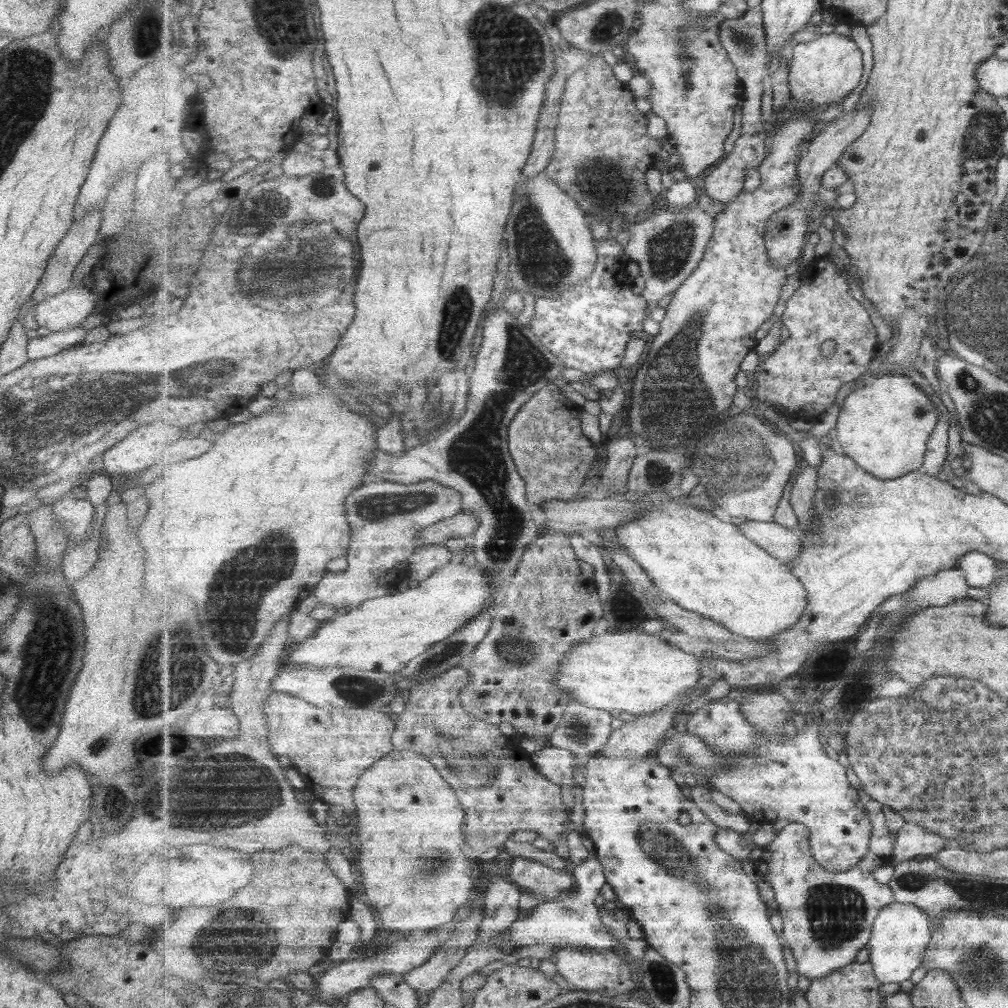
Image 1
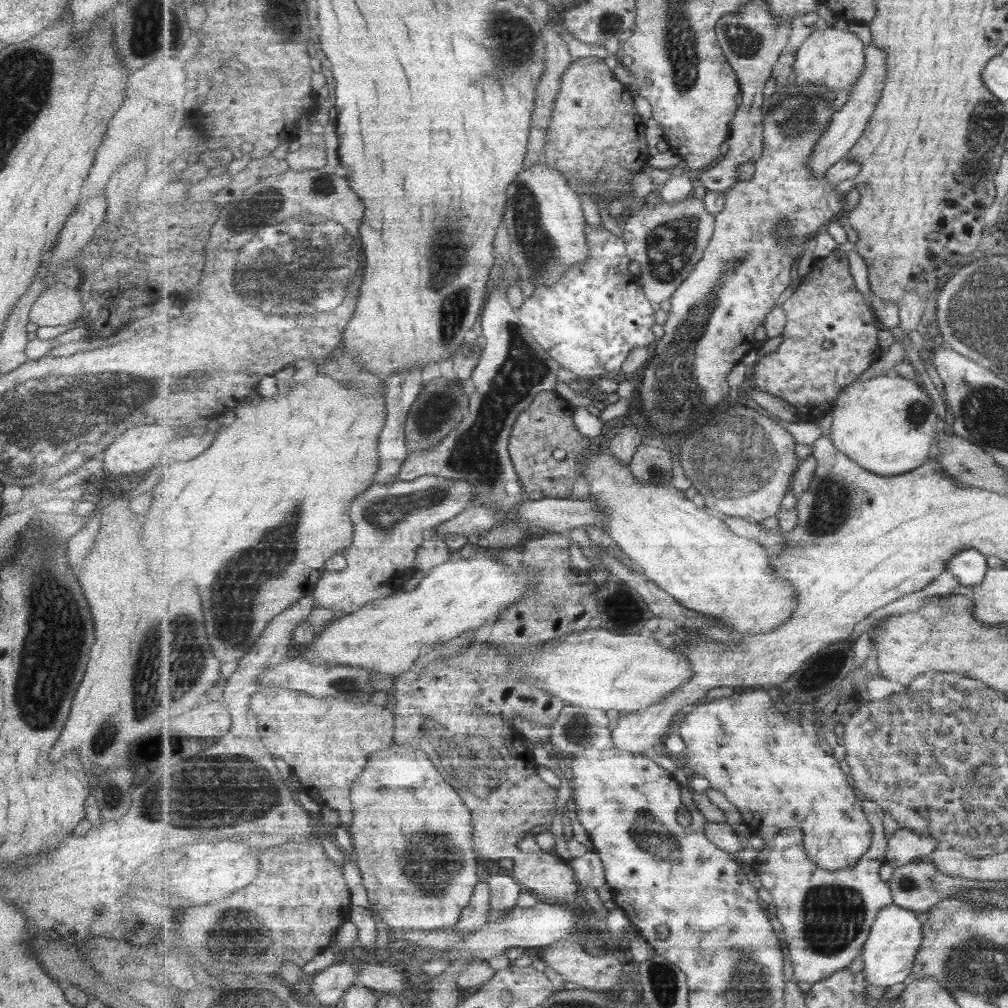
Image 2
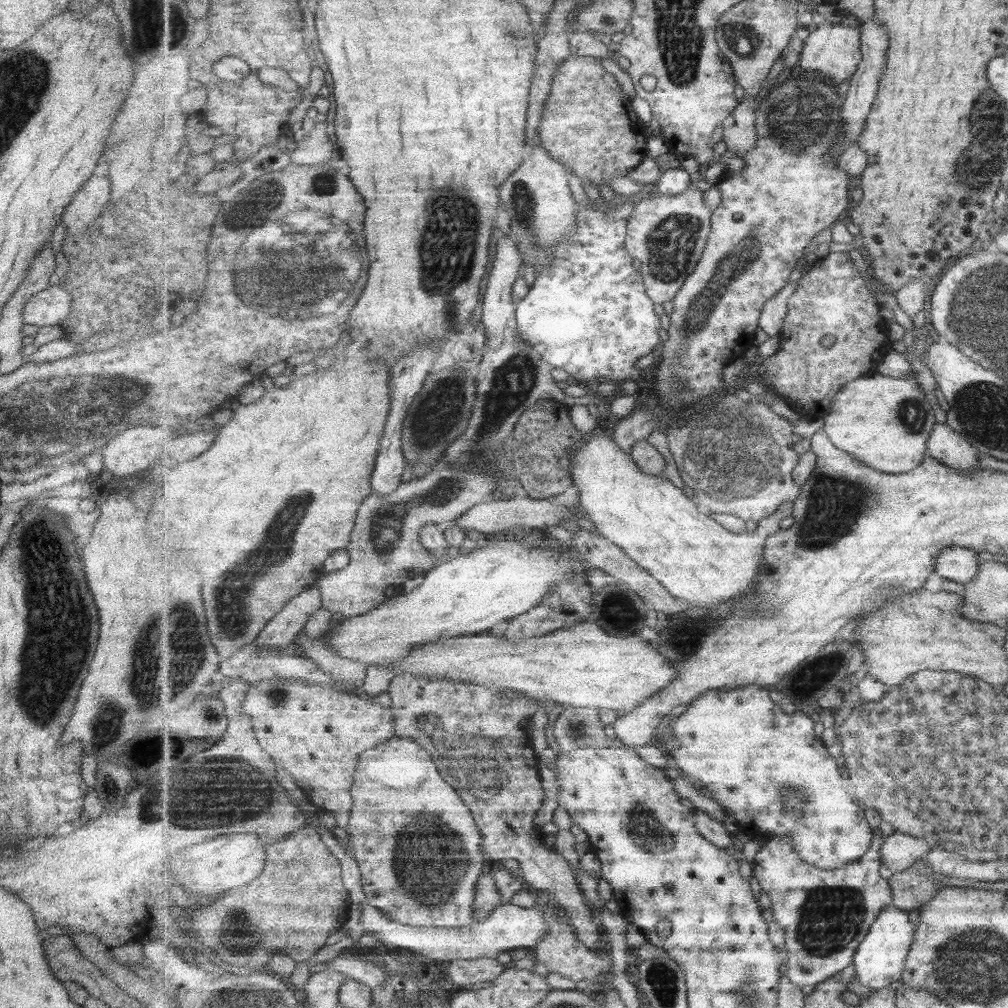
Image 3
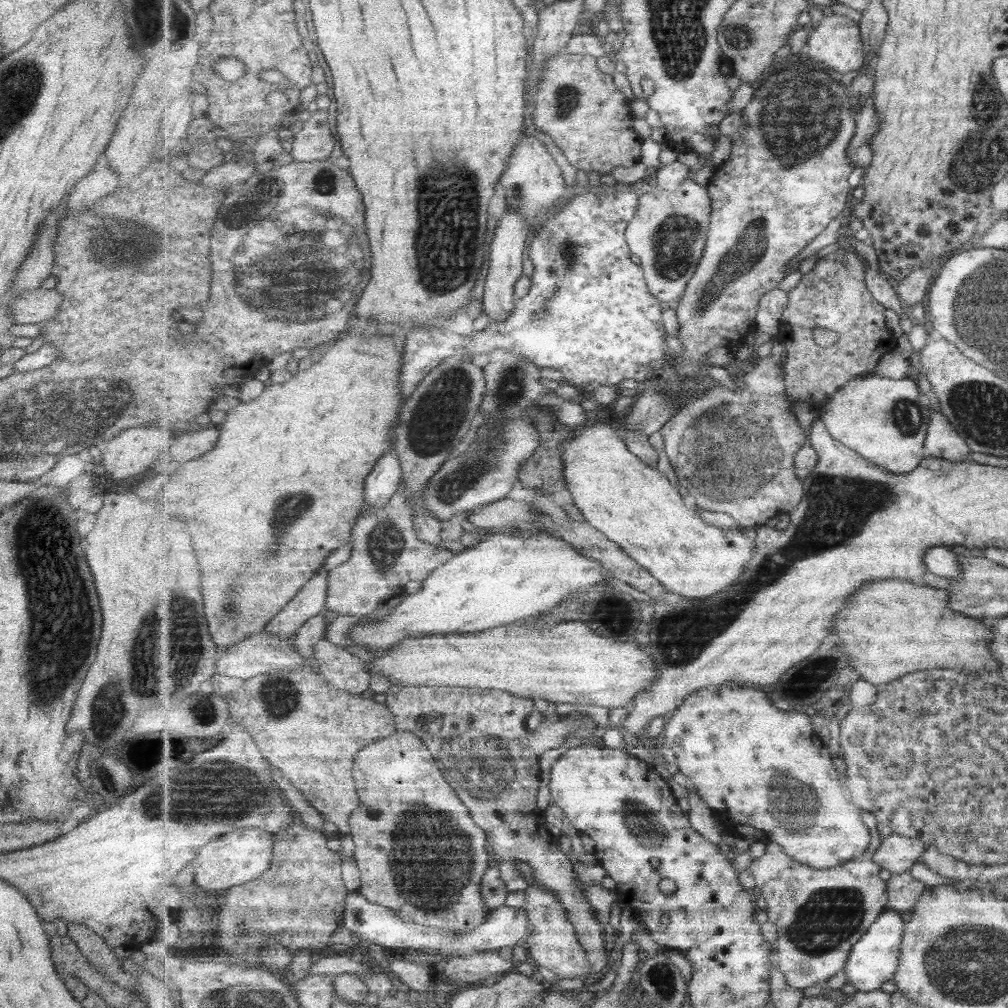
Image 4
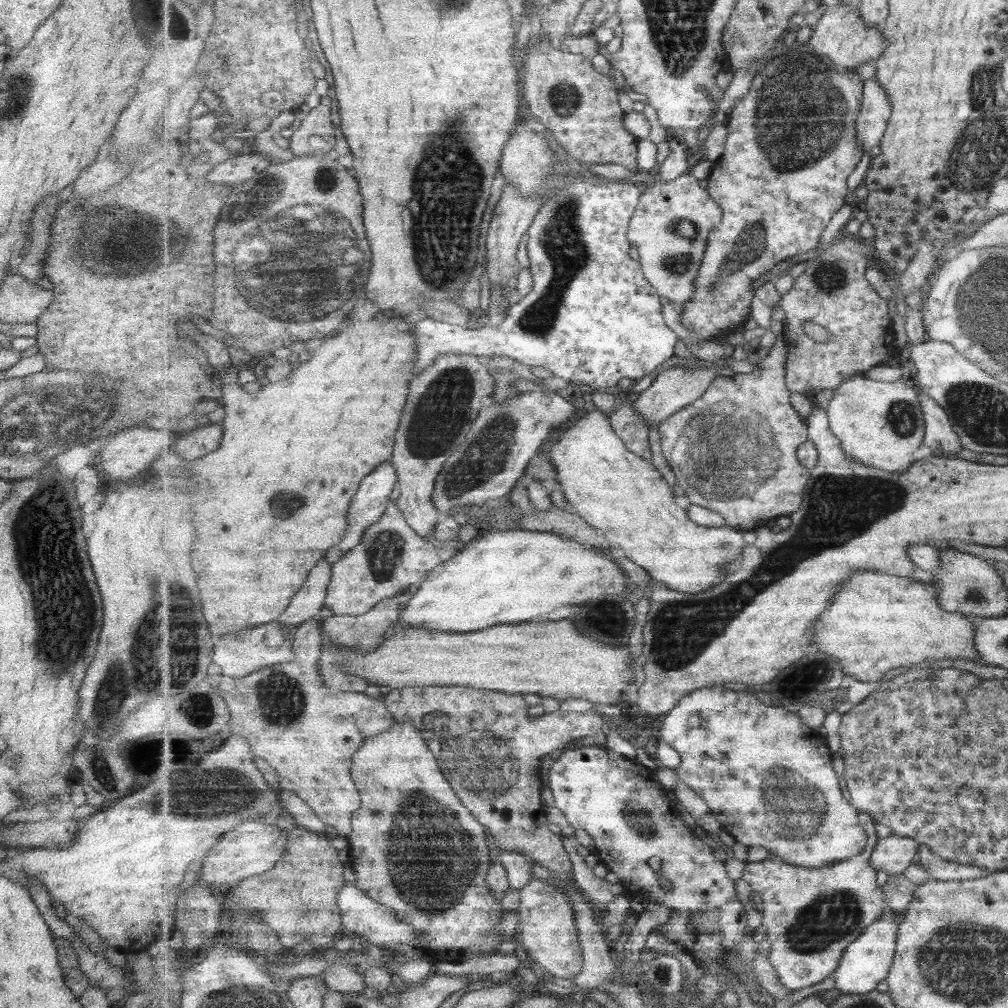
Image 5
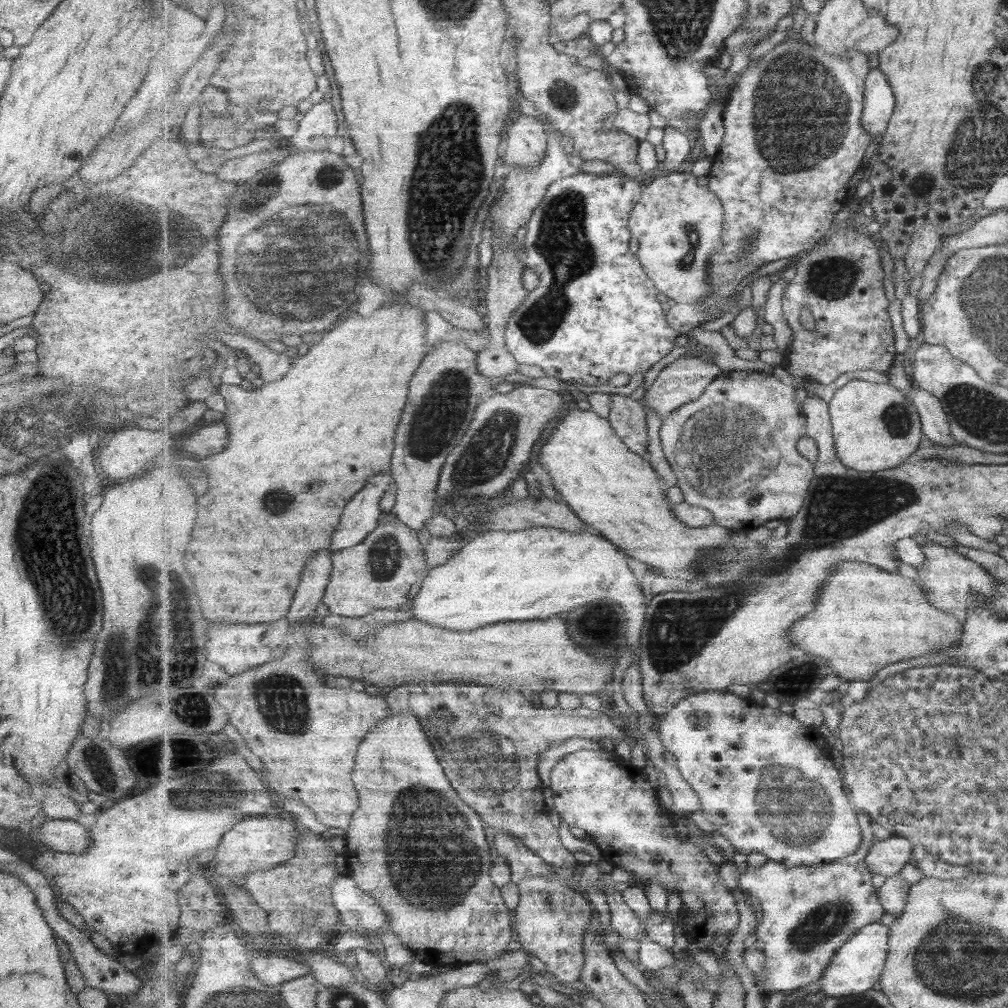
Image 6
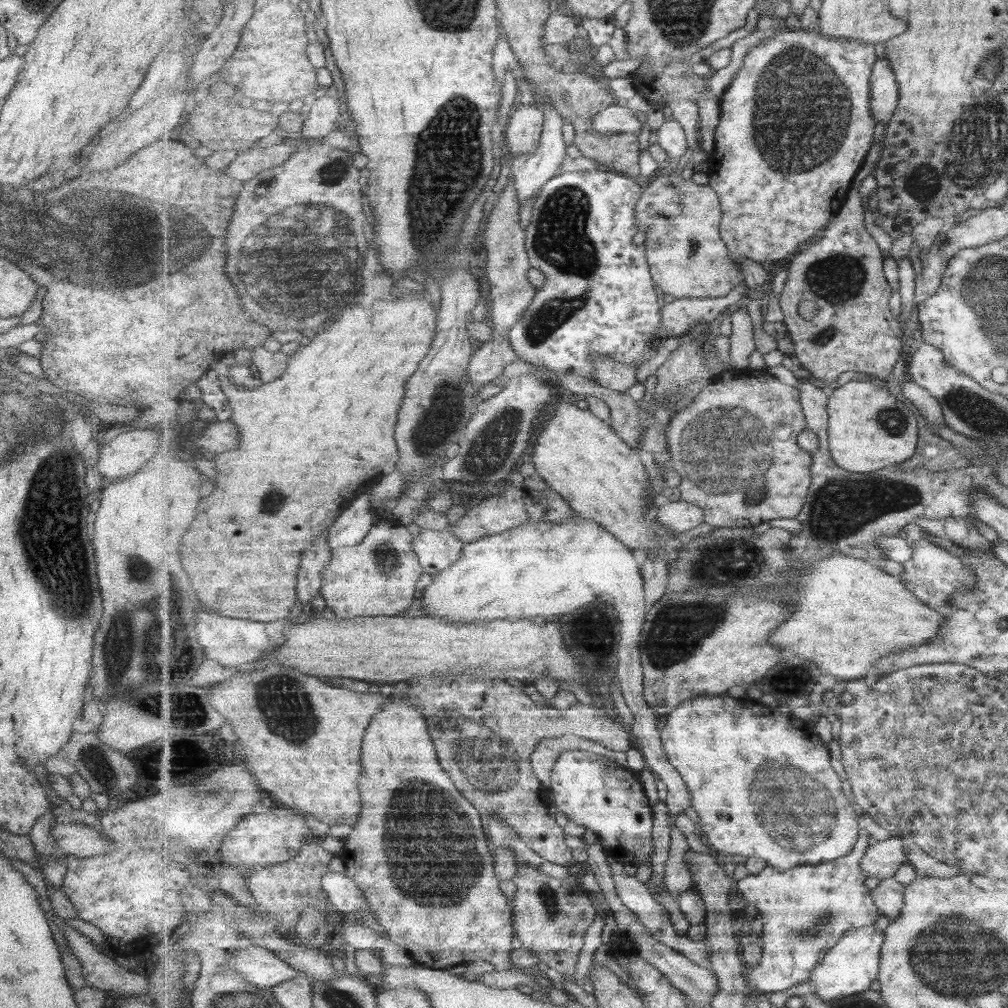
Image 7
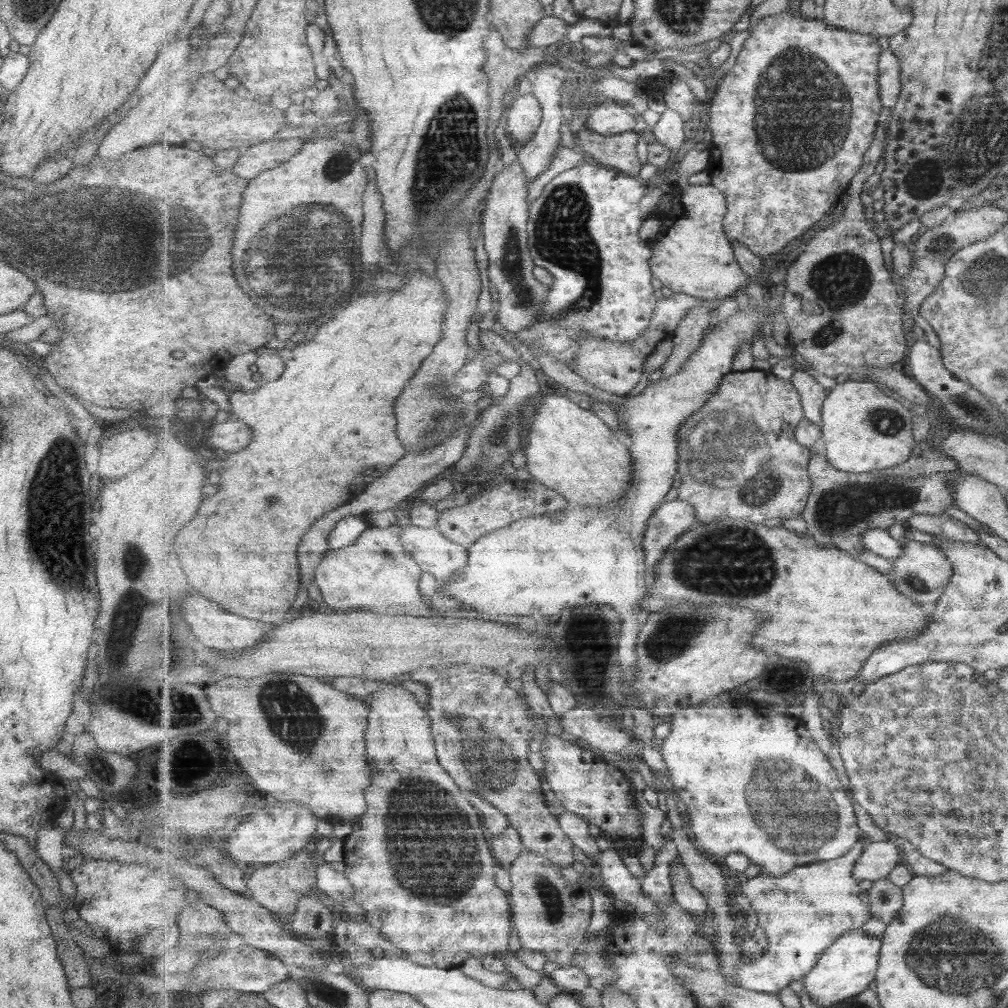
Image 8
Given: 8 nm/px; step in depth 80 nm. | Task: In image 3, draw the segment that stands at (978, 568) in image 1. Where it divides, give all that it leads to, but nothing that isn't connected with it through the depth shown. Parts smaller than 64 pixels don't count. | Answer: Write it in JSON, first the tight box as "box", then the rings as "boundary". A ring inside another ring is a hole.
{"box":[936,547,977,584],"boundary":[[[963,547],[946,548],[936,560],[936,572],[957,584],[967,584],[974,578],[977,567],[976,552]]]}

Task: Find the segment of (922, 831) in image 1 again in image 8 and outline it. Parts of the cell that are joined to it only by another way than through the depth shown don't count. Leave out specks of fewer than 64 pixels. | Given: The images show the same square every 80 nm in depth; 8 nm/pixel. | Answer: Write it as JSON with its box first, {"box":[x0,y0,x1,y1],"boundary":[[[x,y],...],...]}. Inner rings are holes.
{"box":[854,837,902,882],"boundary":[[[892,837],[886,841],[867,842],[862,856],[855,863],[854,877],[872,882],[888,878],[902,862],[902,852]]]}

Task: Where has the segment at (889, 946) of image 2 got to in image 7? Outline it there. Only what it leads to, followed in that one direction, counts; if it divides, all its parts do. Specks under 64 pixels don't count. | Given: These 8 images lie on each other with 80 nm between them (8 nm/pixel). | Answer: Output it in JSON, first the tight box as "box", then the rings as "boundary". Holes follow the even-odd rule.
{"box":[811,925,886,1002],"boundary":[[[873,925],[855,929],[843,936],[839,944],[827,953],[823,962],[812,973],[811,981],[816,986],[815,994],[824,1001],[831,1002],[869,990],[871,984],[878,980],[884,942],[886,942],[886,934],[879,928],[873,928]]]}

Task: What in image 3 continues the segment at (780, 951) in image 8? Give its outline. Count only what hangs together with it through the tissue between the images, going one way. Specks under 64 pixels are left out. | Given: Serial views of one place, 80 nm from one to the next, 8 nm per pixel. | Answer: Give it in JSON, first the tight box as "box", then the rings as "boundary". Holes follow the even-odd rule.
{"box":[754,806,893,987],"boundary":[[[864,806],[864,811],[874,832],[874,842],[866,855],[845,867],[825,870],[805,862],[799,853],[796,853],[794,842],[789,837],[769,839],[754,858],[754,877],[769,896],[773,918],[784,930],[785,947],[783,951],[787,957],[785,966],[788,969],[786,975],[800,987],[818,985],[854,964],[855,953],[859,945],[865,941],[866,936],[870,934],[871,926],[878,919],[879,913],[887,905],[892,904],[893,893],[890,882],[879,874],[882,864],[881,849],[886,839],[886,836],[879,830],[879,826],[884,818],[879,809]]]}

